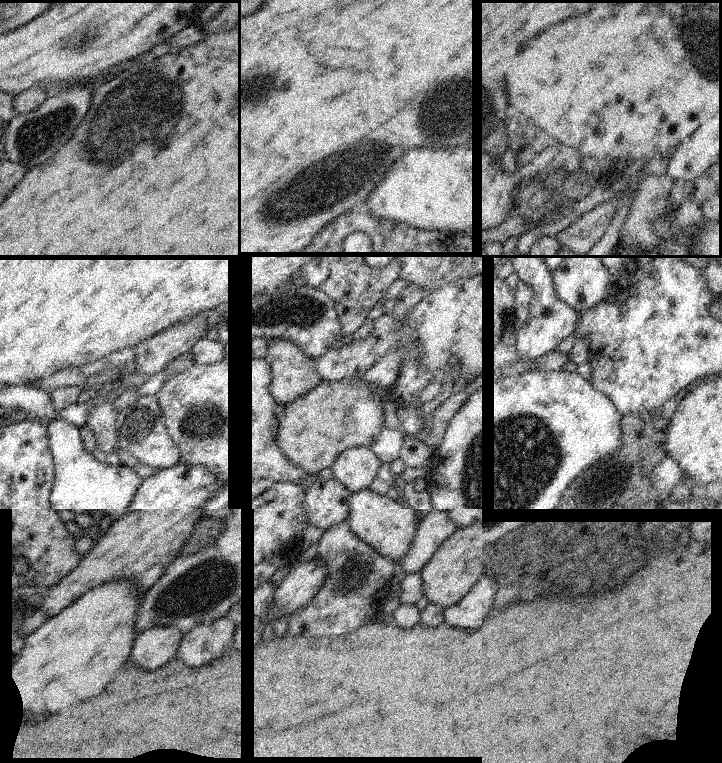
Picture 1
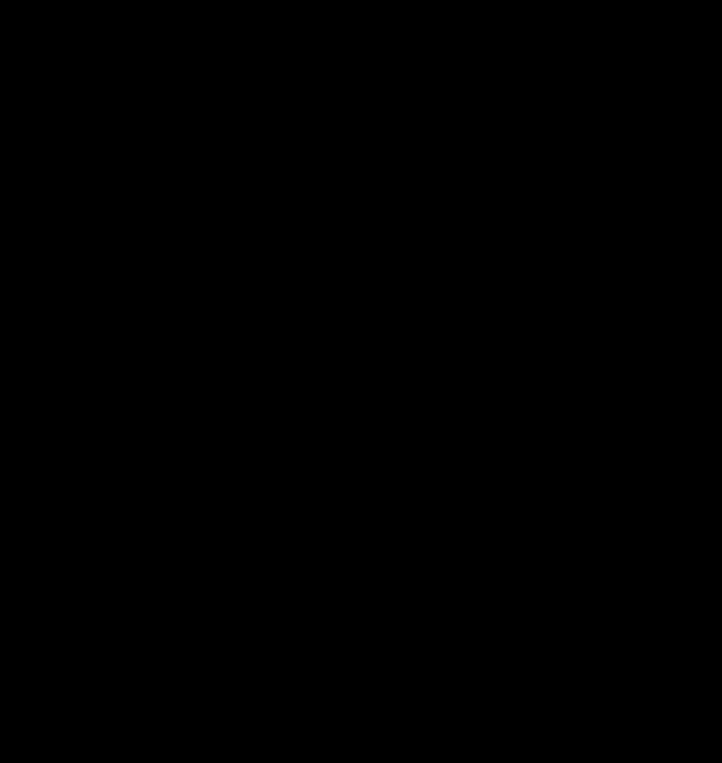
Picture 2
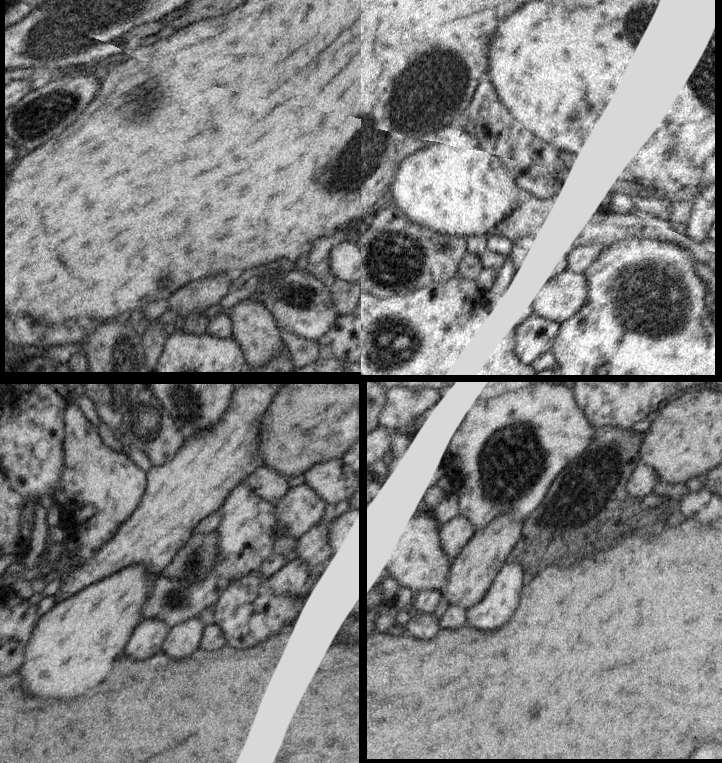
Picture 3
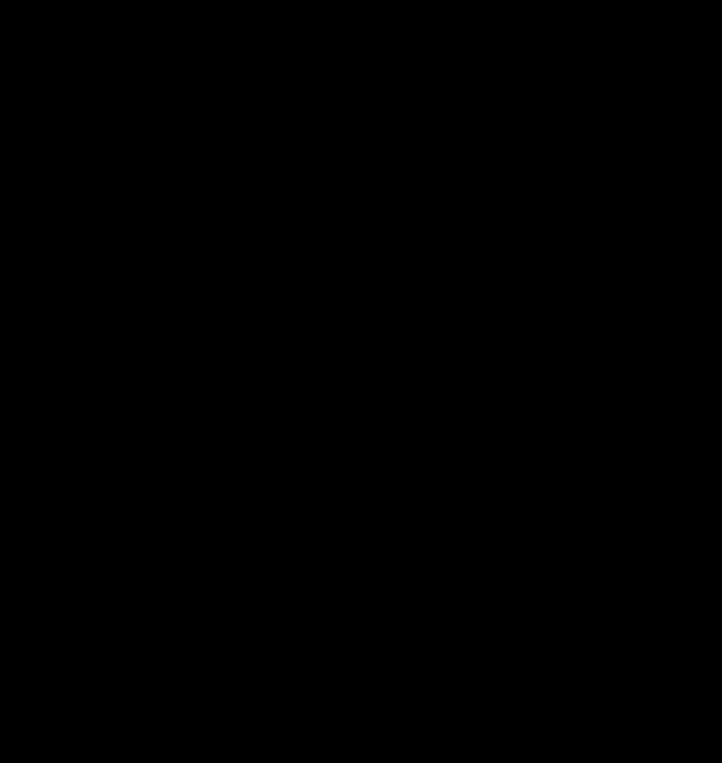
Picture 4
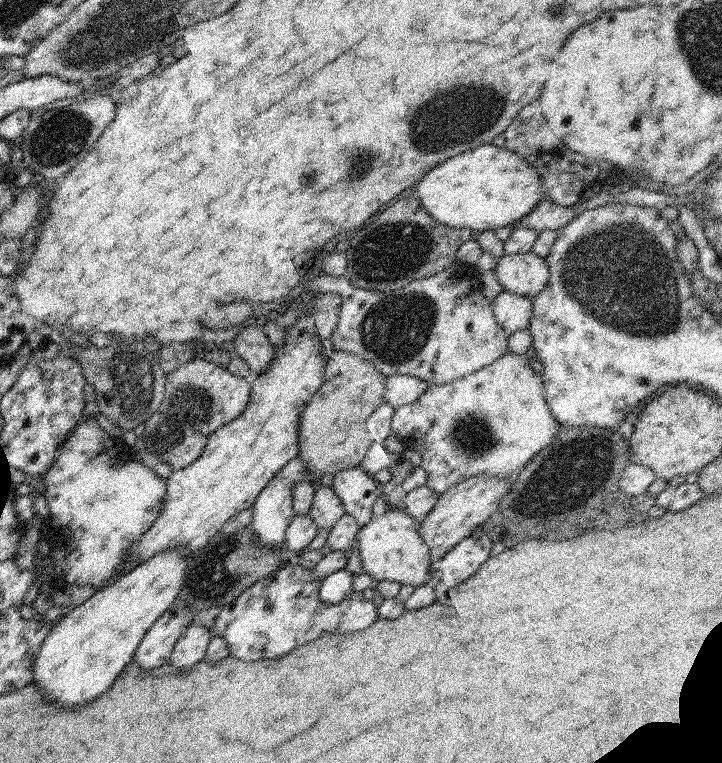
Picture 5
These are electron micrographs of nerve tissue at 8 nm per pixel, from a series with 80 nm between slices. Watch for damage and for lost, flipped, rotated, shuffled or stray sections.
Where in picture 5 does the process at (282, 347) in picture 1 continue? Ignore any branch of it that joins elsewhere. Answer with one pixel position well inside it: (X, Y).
(252, 345)

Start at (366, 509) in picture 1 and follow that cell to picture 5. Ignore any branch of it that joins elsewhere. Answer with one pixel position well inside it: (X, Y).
(392, 551)

